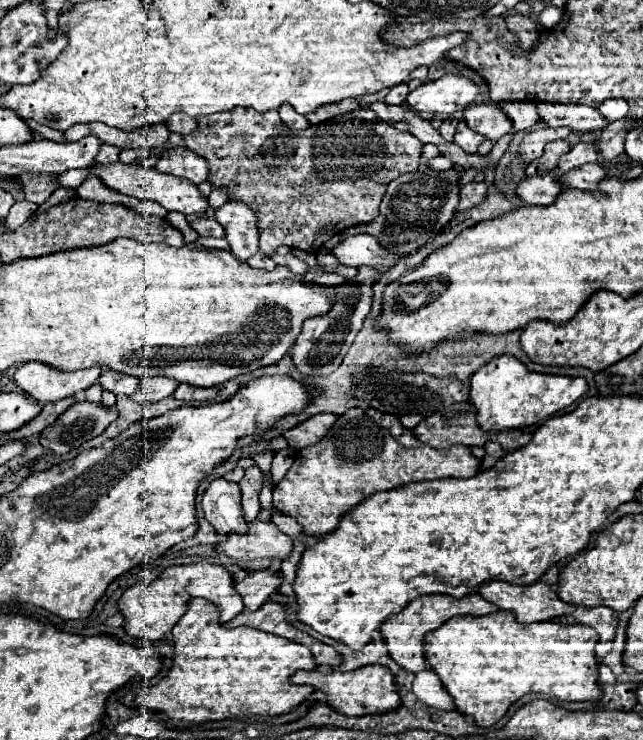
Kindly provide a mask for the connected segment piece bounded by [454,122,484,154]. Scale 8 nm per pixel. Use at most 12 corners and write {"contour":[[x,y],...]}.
{"contour":[[464,122],[458,124],[454,142],[474,154],[482,140]]}

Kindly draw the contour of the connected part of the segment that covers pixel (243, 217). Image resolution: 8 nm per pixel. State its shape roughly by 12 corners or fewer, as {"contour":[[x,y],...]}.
{"contour":[[248,204],[216,210],[230,252],[248,260],[258,252],[258,218]]}

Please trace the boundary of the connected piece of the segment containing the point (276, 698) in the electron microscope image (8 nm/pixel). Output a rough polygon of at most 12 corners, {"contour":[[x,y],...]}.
{"contour":[[192,598],[174,664],[134,706],[174,724],[280,716],[308,700],[308,646],[224,628]]}

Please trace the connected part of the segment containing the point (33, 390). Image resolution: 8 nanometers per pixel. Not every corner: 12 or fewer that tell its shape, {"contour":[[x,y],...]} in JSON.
{"contour":[[28,362],[14,372],[24,394],[46,404],[80,394],[100,366],[62,372]]}

